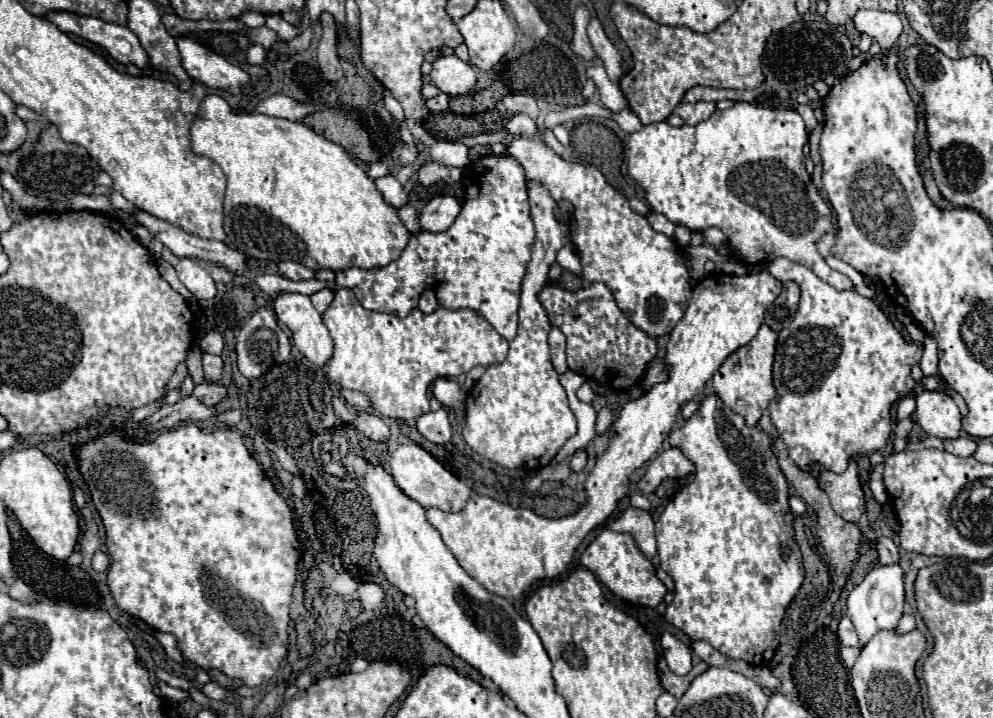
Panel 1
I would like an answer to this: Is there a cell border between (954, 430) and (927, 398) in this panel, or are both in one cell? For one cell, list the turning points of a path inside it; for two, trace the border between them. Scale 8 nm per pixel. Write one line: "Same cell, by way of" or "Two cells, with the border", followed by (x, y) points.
Same cell, by way of (949, 431), (931, 414)

